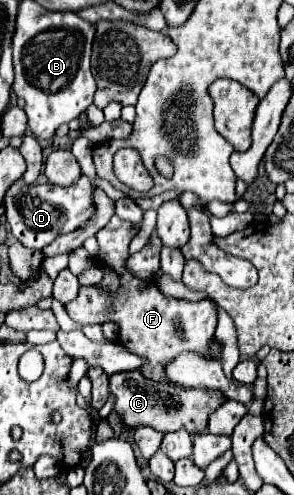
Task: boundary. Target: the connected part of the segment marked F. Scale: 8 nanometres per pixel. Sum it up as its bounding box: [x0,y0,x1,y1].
[66,217,220,379]

